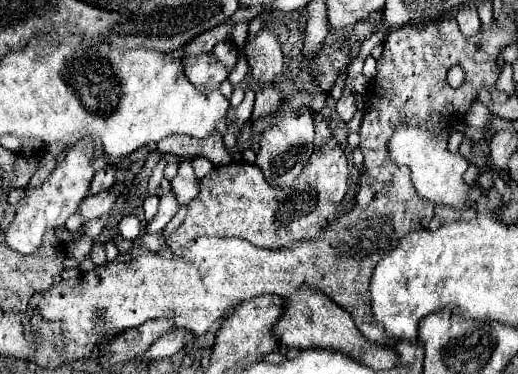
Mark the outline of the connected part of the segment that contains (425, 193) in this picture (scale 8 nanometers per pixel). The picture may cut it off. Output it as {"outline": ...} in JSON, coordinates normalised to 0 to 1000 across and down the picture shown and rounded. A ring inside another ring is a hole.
{"outline":[[[772,337],[749,380],[753,417],[764,439],[784,439],[795,455],[795,487],[811,529],[834,545],[857,545],[880,561],[900,561],[907,551],[907,497],[896,487],[892,465],[903,449],[903,428],[888,412],[873,412],[865,401],[865,353],[861,358],[834,358],[819,342]]]}

